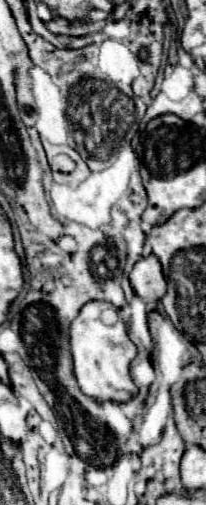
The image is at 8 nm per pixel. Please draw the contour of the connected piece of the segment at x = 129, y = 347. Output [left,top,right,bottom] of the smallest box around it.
[70,301,136,403]

